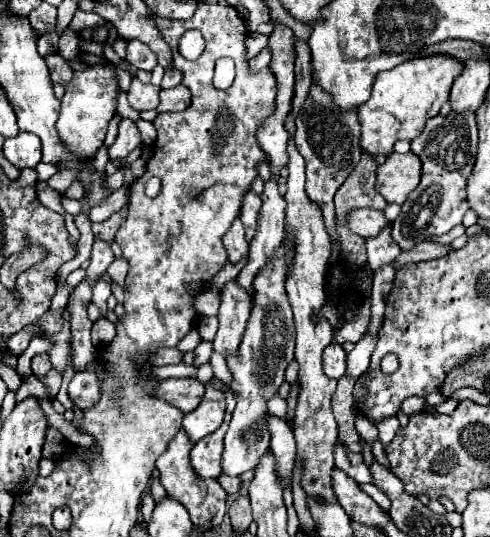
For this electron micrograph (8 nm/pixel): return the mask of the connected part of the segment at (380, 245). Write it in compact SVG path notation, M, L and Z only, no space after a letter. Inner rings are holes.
M386 225L376 237L366 239L366 255L368 255L368 267L376 271L382 265L390 265L396 255L400 253L400 247L392 239L392 229Z

